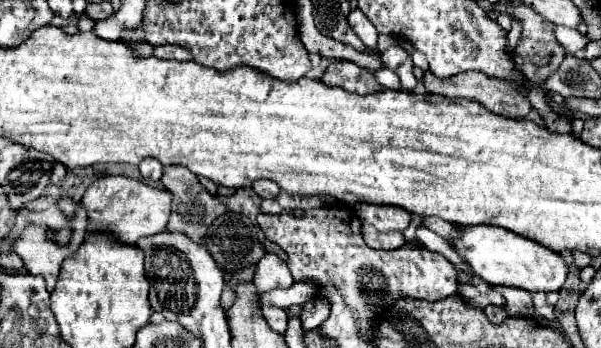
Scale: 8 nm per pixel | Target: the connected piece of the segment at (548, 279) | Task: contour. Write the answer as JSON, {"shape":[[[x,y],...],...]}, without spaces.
{"shape":[[[494,225],[462,227],[462,235],[456,241],[456,251],[468,261],[474,275],[482,277],[490,285],[518,287],[530,293],[550,293],[560,291],[568,277],[568,263],[560,257],[560,253]]]}

